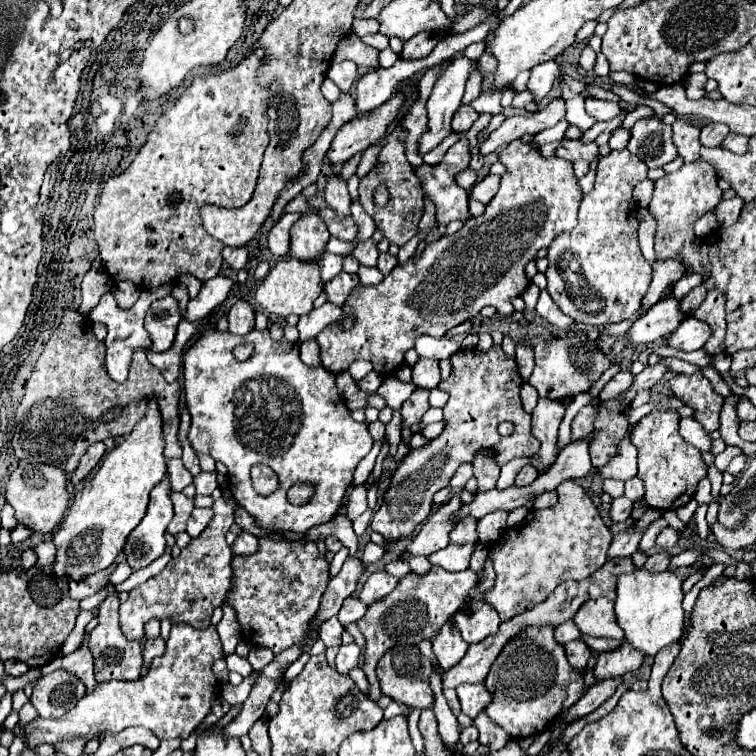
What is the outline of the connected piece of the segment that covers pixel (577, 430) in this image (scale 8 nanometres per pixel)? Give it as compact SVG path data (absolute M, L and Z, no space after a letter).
M587 406L575 416L575 420L571 424L571 440L585 440L593 432L593 428L591 428L593 412L595 412L595 406Z

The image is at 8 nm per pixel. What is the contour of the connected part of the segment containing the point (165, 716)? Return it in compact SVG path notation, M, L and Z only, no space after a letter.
M175 624L167 640L167 650L163 656L155 658L147 676L135 682L107 682L97 684L91 694L85 694L73 710L65 716L53 720L35 718L29 724L17 724L13 728L15 736L23 734L27 748L37 748L41 744L55 744L59 740L73 738L95 738L99 732L117 734L129 726L145 726L159 740L165 738L187 738L211 712L211 702L219 694L217 678L211 672L211 664L223 658L221 640L215 626L205 630L195 630L187 624Z

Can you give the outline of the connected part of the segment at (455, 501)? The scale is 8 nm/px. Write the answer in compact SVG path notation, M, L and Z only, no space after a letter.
M455 494L447 504L443 504L443 508L439 508L419 530L419 534L403 548L405 554L409 556L429 556L445 546L449 546L447 534L451 532L451 528L455 528L455 524L451 524L447 520L447 516L451 516L451 512L455 512L455 508L461 508L461 500L459 494Z

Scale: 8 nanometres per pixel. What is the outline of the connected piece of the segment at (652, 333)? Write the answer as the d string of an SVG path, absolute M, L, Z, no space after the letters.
M675 298L661 300L635 320L631 330L627 332L627 338L631 344L651 344L675 332L683 318L685 314L679 310L679 300Z

